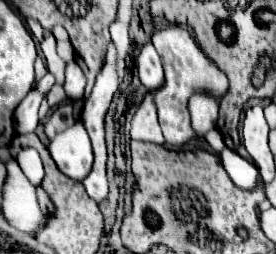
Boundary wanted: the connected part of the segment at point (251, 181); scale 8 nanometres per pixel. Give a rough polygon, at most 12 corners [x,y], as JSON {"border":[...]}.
{"border":[[230,148],[222,150],[228,176],[236,186],[252,190],[258,174],[252,162]]}

